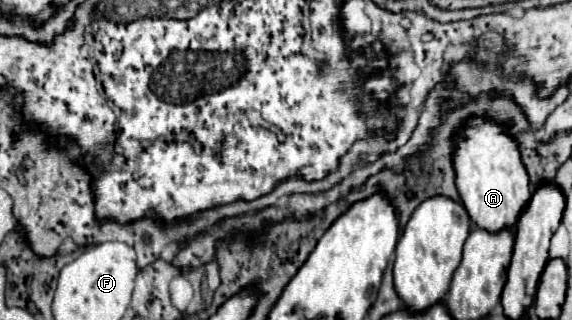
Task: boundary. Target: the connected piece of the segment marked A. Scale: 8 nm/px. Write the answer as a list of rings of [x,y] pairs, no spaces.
[[[471,119],[459,135],[453,167],[461,203],[471,221],[489,233],[515,229],[521,213],[531,201],[531,185],[525,167],[521,165],[517,143],[503,133],[503,127],[493,125],[487,119]]]

